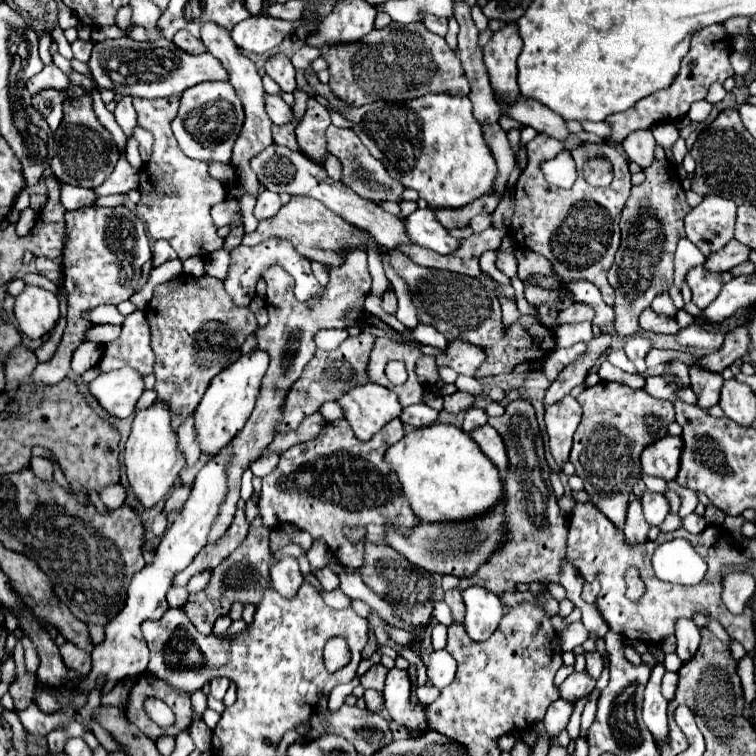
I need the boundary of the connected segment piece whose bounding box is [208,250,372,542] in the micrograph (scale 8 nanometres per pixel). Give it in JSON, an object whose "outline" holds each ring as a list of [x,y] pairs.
{"outline":[[[348,250],[344,254],[344,264],[340,266],[330,266],[328,270],[328,284],[322,292],[320,298],[312,298],[310,302],[300,302],[294,296],[294,280],[290,274],[286,274],[280,266],[272,266],[266,270],[262,276],[268,284],[268,294],[266,294],[266,310],[270,316],[270,322],[264,328],[256,330],[256,340],[258,348],[264,350],[270,356],[270,366],[262,378],[260,394],[256,398],[256,406],[240,430],[236,438],[232,440],[234,446],[234,458],[228,466],[228,496],[226,502],[220,508],[220,516],[216,518],[208,542],[216,542],[224,530],[230,526],[234,512],[236,512],[236,502],[240,500],[240,478],[244,470],[260,458],[260,454],[270,446],[270,442],[276,436],[276,426],[284,418],[284,402],[288,398],[288,390],[292,384],[300,378],[304,372],[304,366],[314,354],[314,334],[322,328],[352,328],[360,324],[360,316],[364,314],[364,300],[368,296],[368,290],[372,286],[372,276],[368,272],[368,262],[366,262],[366,250]]]}

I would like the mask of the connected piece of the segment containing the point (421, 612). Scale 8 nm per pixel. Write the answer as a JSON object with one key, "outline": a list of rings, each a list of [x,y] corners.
{"outline":[[[370,542],[364,548],[364,566],[360,568],[360,576],[370,590],[374,590],[380,598],[384,598],[394,608],[394,614],[400,616],[400,620],[414,626],[412,630],[414,640],[408,644],[408,648],[418,652],[422,648],[426,624],[434,610],[434,576],[410,564],[394,548],[384,546],[384,544],[370,544]]]}

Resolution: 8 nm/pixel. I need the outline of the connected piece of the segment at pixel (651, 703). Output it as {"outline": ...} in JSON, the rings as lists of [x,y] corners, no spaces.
{"outline":[[[656,664],[652,668],[650,680],[646,684],[644,690],[644,722],[648,726],[648,730],[654,734],[654,740],[666,740],[668,736],[668,718],[666,718],[666,706],[668,702],[662,698],[660,694],[660,680],[664,676],[666,668],[664,664]]]}

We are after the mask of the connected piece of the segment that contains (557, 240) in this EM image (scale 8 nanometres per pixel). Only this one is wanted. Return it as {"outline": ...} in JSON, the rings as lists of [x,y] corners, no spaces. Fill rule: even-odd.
{"outline":[[[538,134],[532,142],[528,142],[528,166],[520,174],[516,186],[514,186],[514,198],[516,198],[516,212],[512,216],[510,236],[524,248],[534,250],[538,254],[544,254],[558,274],[566,280],[572,278],[584,278],[598,286],[602,292],[604,302],[608,306],[614,306],[612,302],[612,286],[606,280],[606,274],[614,262],[614,254],[620,246],[620,210],[624,208],[624,202],[628,200],[628,190],[632,188],[630,182],[630,170],[628,160],[624,154],[620,154],[612,144],[590,144],[584,148],[570,150],[576,168],[578,168],[578,180],[572,188],[556,188],[546,182],[540,164],[554,158],[558,152],[566,150],[564,144],[560,144],[554,138],[548,138],[546,134]],[[590,158],[604,158],[612,164],[614,180],[606,188],[592,186],[584,180],[584,164]]]}

